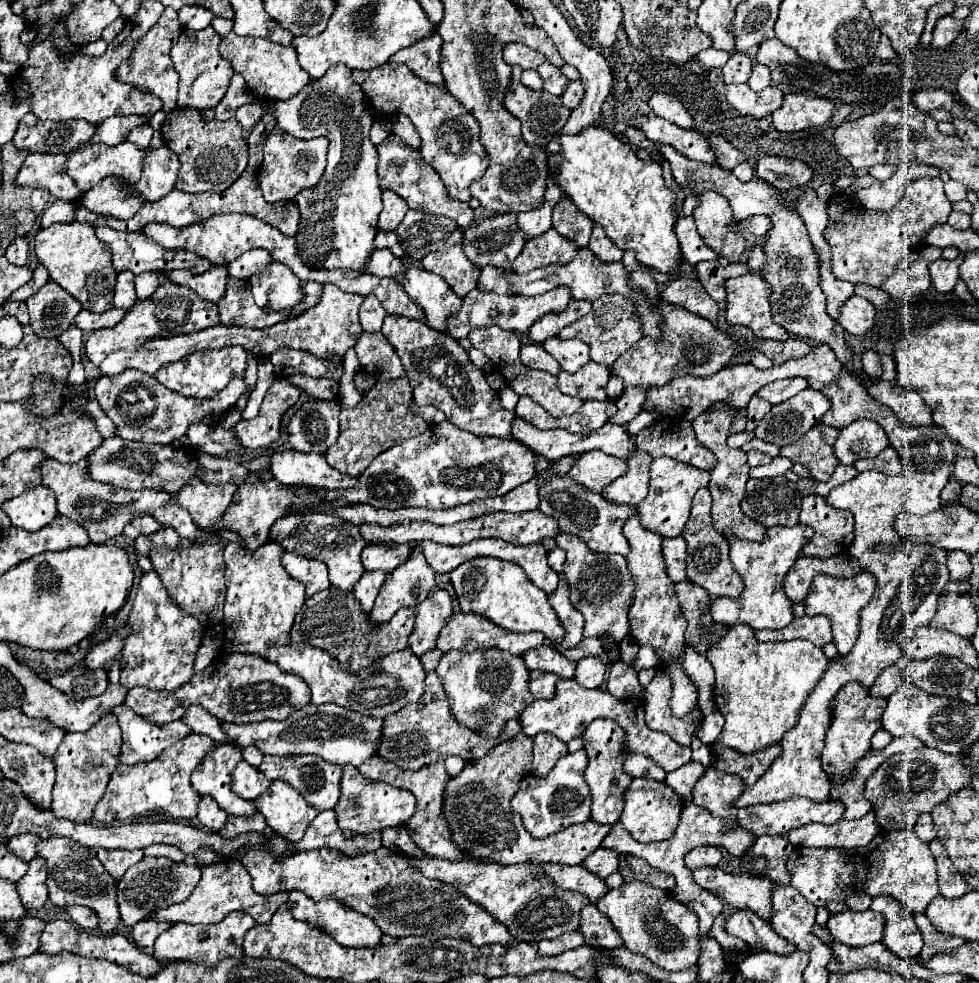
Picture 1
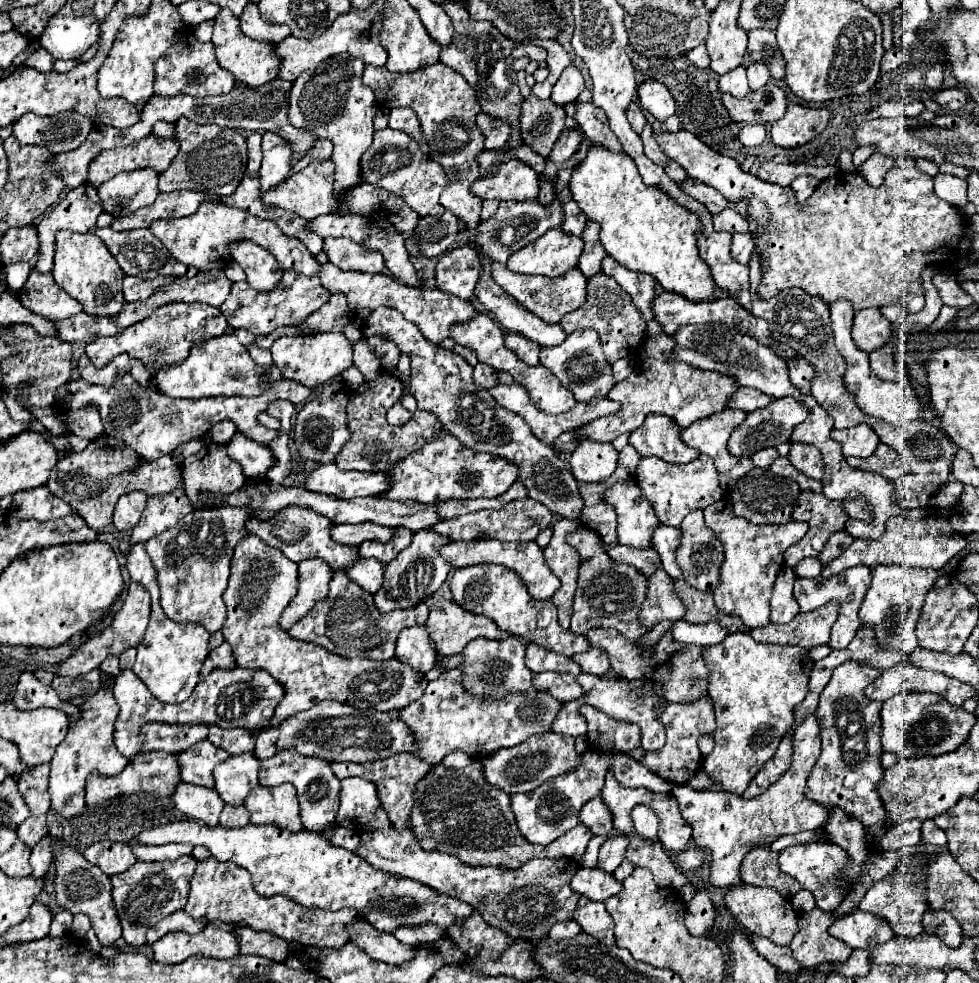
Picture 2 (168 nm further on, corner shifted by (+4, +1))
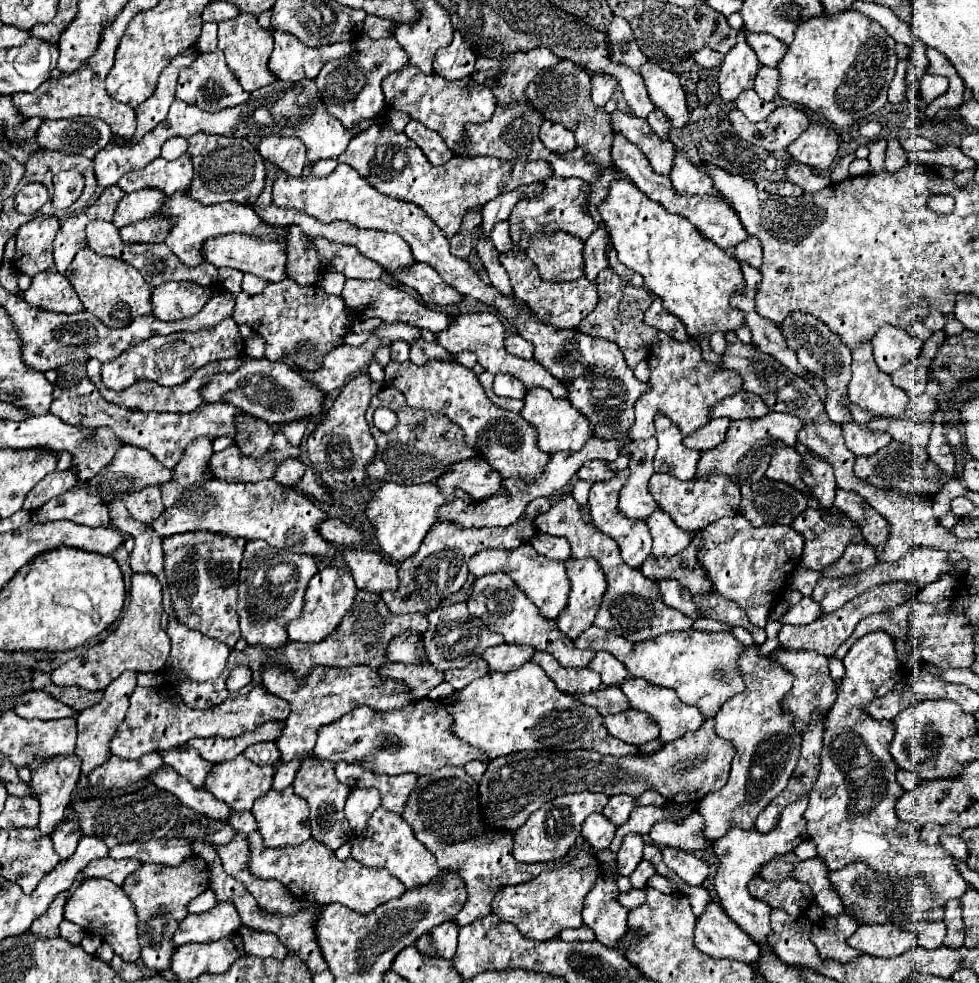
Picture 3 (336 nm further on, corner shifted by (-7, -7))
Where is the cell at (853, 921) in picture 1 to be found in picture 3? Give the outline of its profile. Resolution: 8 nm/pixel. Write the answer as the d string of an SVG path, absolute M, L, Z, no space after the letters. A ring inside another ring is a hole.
M891 922L885 924L861 924L853 936L847 938L847 944L863 954L893 958L899 956L915 946L915 936L907 930L893 926Z

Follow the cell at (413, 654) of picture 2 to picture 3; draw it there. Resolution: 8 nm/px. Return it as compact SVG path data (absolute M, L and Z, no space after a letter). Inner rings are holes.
M387 662L379 670L379 674L387 676L387 678L403 680L411 688L411 692L415 692L415 696L419 696L419 698L425 698L433 686L443 682L443 672L435 670L429 662L421 662L421 664Z

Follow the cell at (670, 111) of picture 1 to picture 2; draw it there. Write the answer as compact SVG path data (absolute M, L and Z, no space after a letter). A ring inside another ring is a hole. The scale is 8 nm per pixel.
M656 80L642 82L638 86L638 98L640 98L640 106L660 122L666 122L666 118L670 118L676 110L672 94L662 82Z

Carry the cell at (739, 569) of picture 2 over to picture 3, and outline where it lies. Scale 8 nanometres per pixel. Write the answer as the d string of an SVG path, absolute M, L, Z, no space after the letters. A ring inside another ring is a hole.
M741 514L731 516L731 518L721 518L721 520L709 524L707 528L701 530L701 536L703 536L703 540L701 540L701 548L699 548L699 562L703 564L709 578L713 580L715 590L721 596L725 596L727 600L737 602L747 612L747 618L751 620L751 624L765 628L769 614L783 598L783 592L791 580L793 570L799 566L803 544L805 544L803 536L799 532L795 532L791 526L753 528Z

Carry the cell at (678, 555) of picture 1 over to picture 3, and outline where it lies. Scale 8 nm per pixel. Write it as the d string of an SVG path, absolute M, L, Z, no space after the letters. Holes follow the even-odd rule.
M661 508L659 512L655 512L655 516L651 516L651 520L647 520L647 526L653 536L653 548L651 548L653 558L675 556L683 552L691 542L691 534L675 526L675 522Z

